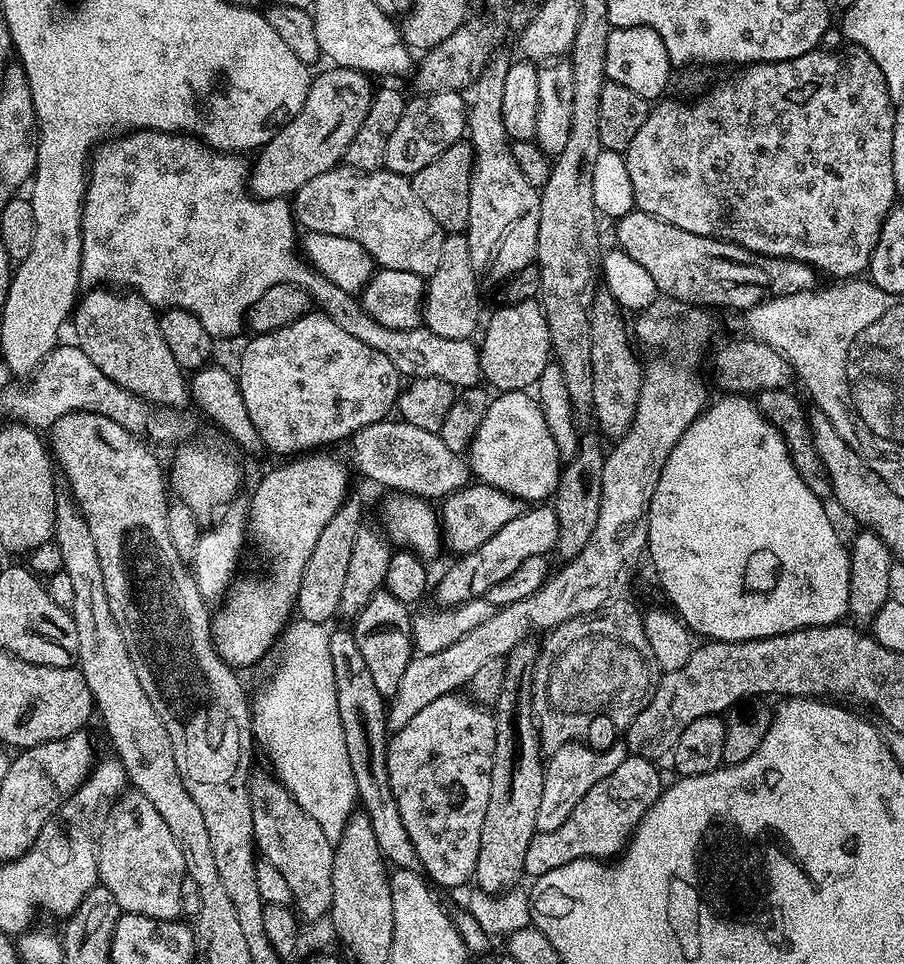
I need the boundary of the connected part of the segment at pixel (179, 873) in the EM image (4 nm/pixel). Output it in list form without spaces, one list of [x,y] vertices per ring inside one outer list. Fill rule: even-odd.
[[[135,790],[125,791],[112,810],[104,833],[98,836],[99,883],[114,894],[114,902],[118,902],[121,912],[142,914],[155,920],[177,919],[181,915],[182,882],[186,873],[184,855],[174,834],[170,834],[170,826],[154,810],[154,802]]]

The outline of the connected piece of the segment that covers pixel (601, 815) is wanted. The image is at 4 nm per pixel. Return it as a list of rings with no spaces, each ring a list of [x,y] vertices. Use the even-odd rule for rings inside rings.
[[[629,754],[614,774],[606,774],[602,782],[586,790],[582,802],[570,810],[570,818],[566,818],[558,830],[537,832],[526,850],[525,877],[538,878],[550,874],[550,870],[558,870],[558,866],[566,866],[566,862],[575,860],[607,861],[619,857],[644,815],[660,797],[660,772],[652,764],[655,763],[647,756]]]

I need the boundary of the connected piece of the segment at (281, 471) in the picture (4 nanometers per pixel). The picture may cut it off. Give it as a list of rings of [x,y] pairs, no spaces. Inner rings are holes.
[[[308,454],[303,458],[294,458],[289,462],[284,462],[284,464],[268,473],[260,480],[260,485],[252,492],[252,505],[247,505],[246,508],[246,524],[252,532],[256,535],[256,540],[260,543],[260,548],[262,551],[266,552],[268,560],[272,563],[272,566],[268,570],[268,580],[240,580],[237,579],[233,583],[230,591],[227,593],[226,599],[223,604],[220,613],[215,613],[214,619],[212,621],[212,644],[216,648],[216,652],[220,655],[221,660],[224,661],[225,665],[231,666],[237,670],[243,670],[243,668],[248,668],[251,664],[256,664],[268,651],[271,650],[272,646],[277,645],[278,639],[284,632],[286,625],[289,623],[290,617],[288,615],[293,615],[294,609],[296,607],[296,595],[300,589],[300,583],[302,582],[302,574],[306,570],[306,562],[310,562],[310,554],[314,554],[314,546],[318,542],[318,537],[322,534],[322,530],[326,526],[326,522],[330,522],[330,518],[334,518],[334,514],[338,514],[338,510],[344,504],[345,500],[349,499],[350,492],[348,492],[348,472],[350,473],[350,468],[347,463],[344,464],[336,456],[318,456],[322,454]]]

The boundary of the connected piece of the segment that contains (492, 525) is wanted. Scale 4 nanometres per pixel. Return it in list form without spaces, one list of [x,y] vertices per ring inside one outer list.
[[[479,482],[469,483],[468,487],[458,489],[454,494],[445,496],[438,508],[438,515],[442,525],[442,540],[456,551],[456,554],[473,552],[482,546],[482,542],[487,542],[489,538],[494,538],[506,522],[514,522],[525,512],[525,501],[514,498],[502,490],[498,490],[489,484]]]

